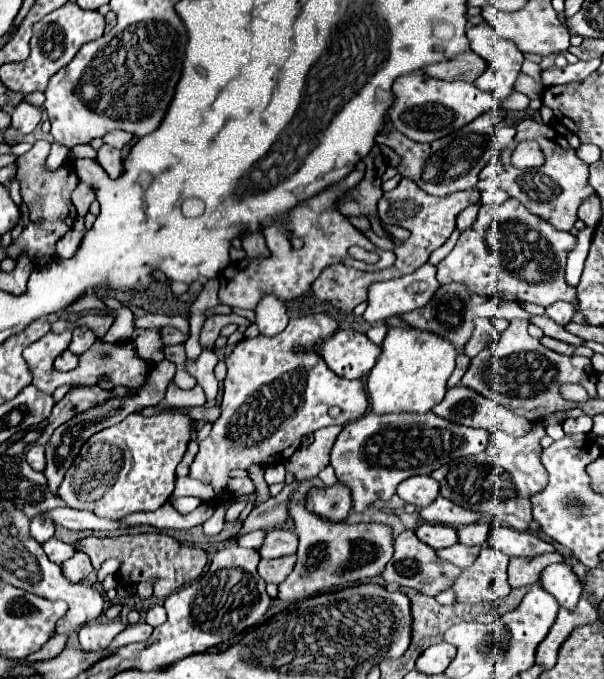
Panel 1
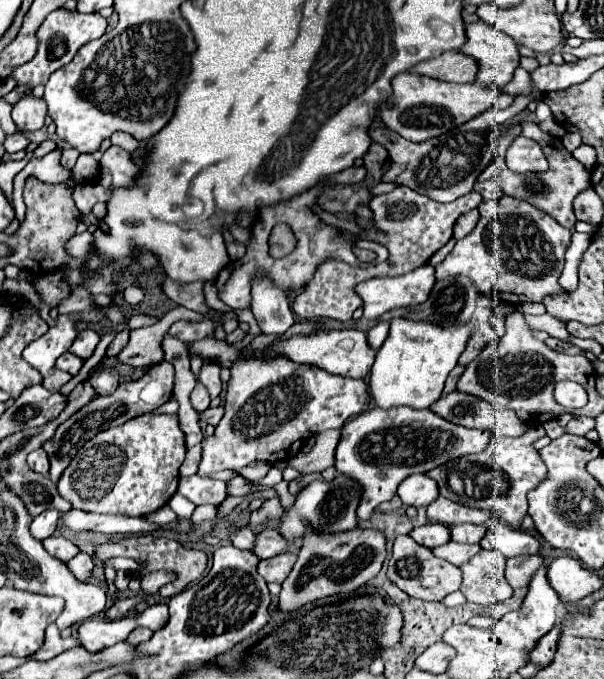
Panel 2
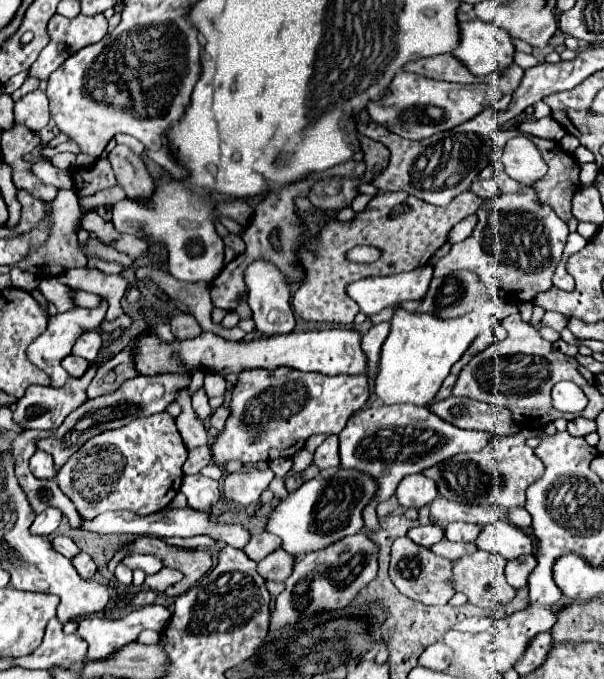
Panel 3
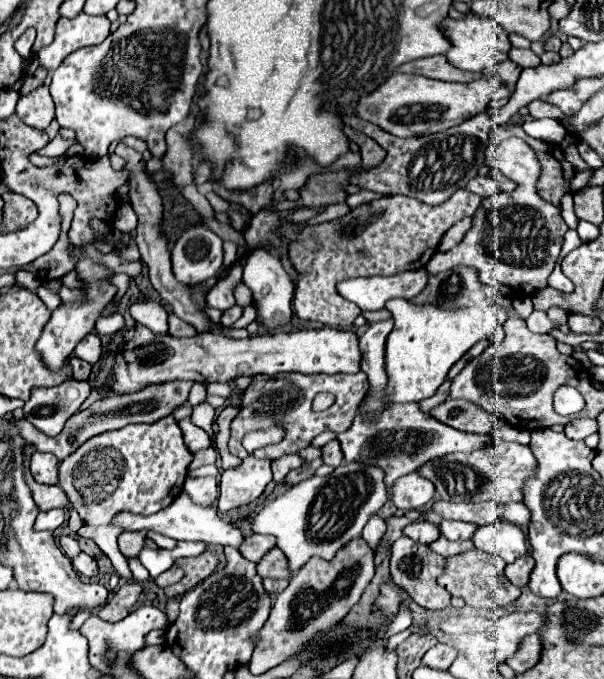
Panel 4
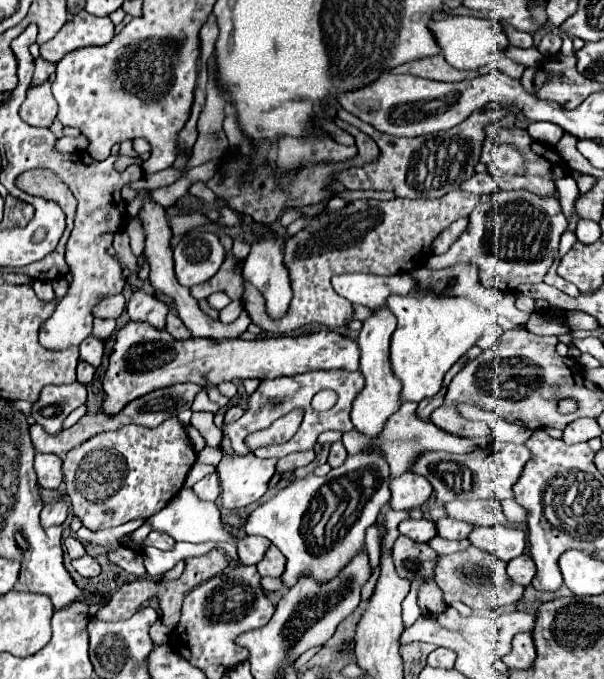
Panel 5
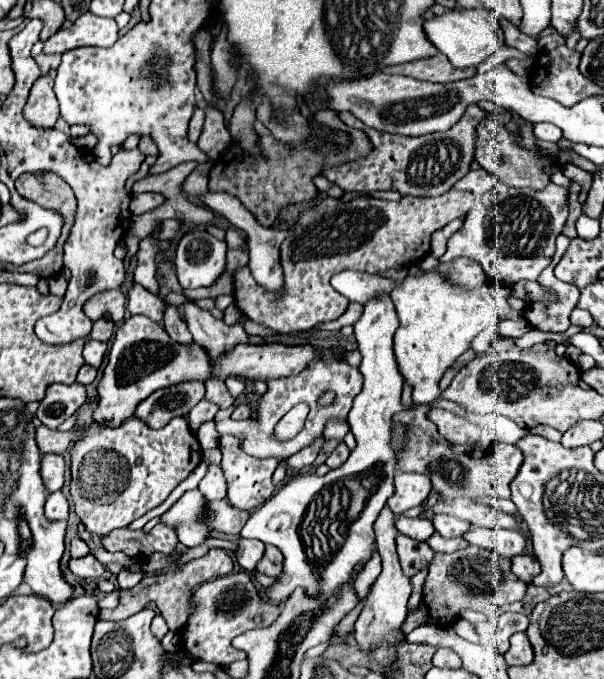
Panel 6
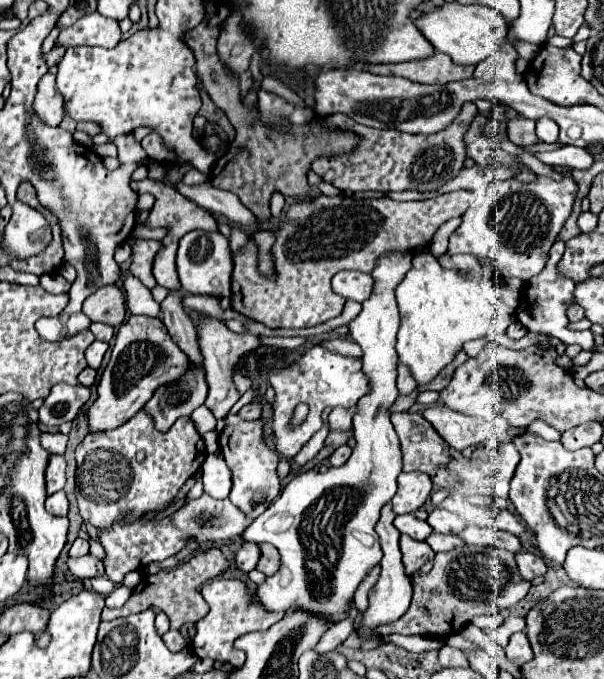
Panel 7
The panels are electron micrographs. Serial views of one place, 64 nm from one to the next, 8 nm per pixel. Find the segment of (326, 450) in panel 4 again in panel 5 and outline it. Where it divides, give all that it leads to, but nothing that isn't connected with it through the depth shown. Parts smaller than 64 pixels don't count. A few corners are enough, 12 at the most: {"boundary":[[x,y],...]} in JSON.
{"boundary":[[342,442],[330,444],[328,464],[332,468],[346,460]]}

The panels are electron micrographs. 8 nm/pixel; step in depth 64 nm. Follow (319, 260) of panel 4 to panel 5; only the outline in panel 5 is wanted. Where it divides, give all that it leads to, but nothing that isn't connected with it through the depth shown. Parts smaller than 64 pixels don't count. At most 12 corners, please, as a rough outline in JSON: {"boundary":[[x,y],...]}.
{"boundary":[[480,198],[358,200],[286,240],[294,290],[270,320],[248,282],[244,308],[278,334],[346,326],[334,274],[404,274]]}

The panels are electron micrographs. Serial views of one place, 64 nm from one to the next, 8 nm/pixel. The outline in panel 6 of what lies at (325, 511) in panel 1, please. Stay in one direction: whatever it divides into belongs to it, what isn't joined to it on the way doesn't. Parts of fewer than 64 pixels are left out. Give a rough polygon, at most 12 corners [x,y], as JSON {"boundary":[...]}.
{"boundary":[[390,296],[354,324],[358,442],[326,476],[292,478],[250,514],[284,570],[268,596],[332,594],[372,554],[394,494],[404,378]]}

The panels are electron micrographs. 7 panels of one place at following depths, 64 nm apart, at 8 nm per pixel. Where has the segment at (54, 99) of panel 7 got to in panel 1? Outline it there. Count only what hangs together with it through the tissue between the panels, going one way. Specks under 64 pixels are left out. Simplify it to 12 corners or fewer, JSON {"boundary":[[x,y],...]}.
{"boundary":[[22,100],[12,112],[12,128],[30,134],[40,124],[40,108]]}

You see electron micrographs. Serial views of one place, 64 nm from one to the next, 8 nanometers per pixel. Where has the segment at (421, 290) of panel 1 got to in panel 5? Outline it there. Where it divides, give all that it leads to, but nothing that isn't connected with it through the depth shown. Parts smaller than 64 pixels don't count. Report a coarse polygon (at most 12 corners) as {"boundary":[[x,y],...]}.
{"boundary":[[342,274],[334,290],[352,304],[382,308],[418,286],[410,274]]}

